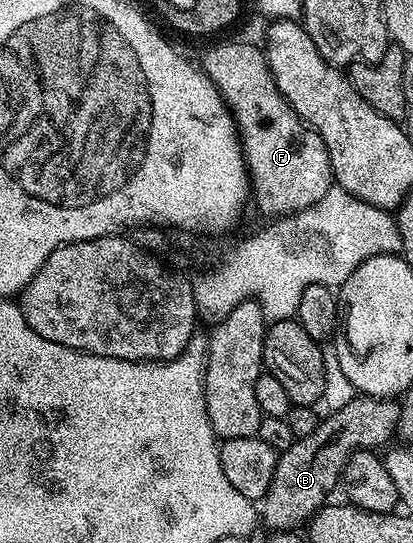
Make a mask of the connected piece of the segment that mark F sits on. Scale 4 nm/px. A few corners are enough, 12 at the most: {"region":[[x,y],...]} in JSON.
{"region":[[263,47],[200,66],[238,126],[260,213],[334,182],[328,148],[276,88]]}

